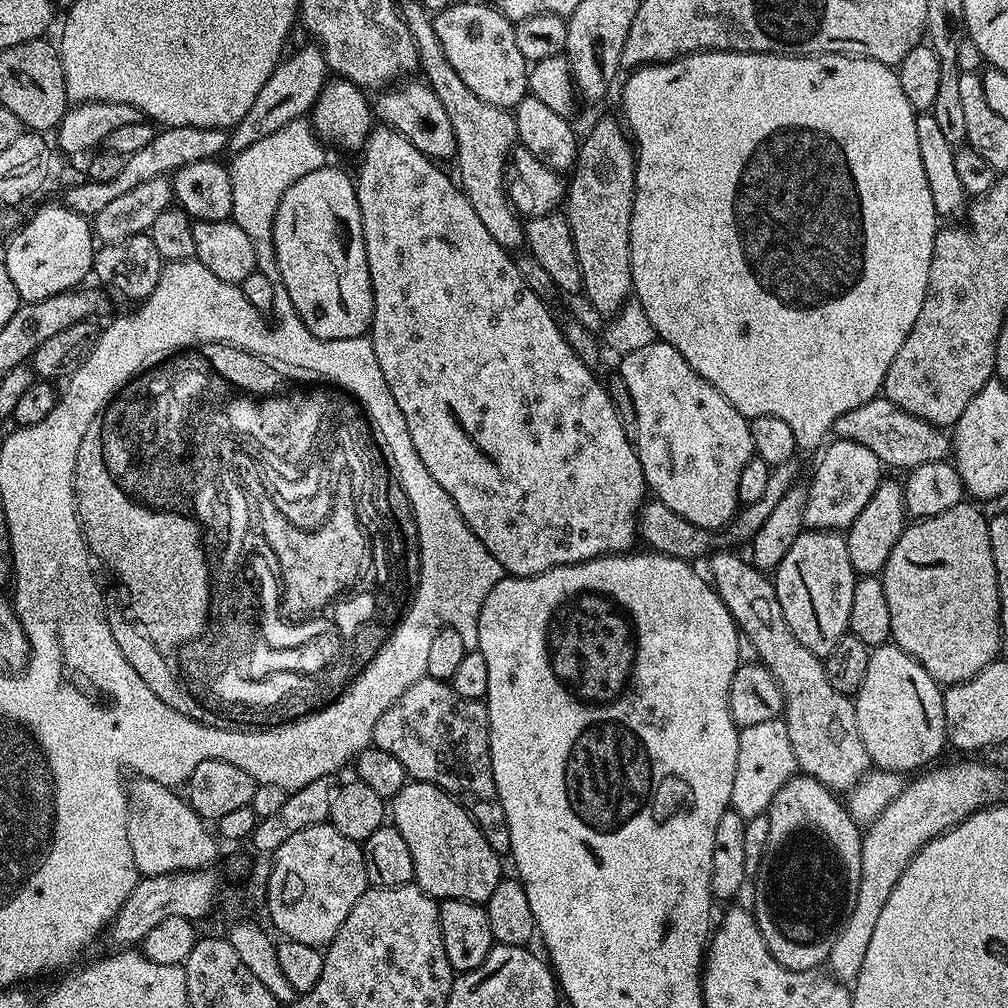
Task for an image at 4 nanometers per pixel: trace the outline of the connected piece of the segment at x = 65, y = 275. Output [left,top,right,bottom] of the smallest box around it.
[2,202,94,301]

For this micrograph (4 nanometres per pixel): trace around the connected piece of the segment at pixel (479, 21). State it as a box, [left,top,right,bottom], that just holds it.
[432,3,530,110]

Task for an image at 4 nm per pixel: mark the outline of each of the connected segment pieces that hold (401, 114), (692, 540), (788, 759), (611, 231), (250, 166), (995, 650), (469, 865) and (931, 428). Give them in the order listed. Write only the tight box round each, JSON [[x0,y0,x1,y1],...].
[[374,82,456,162],[638,462,797,562],[731,719,797,821],[566,120,636,318],[229,118,327,250],[882,502,1001,686],[390,779,502,905],[831,394,952,470]]

